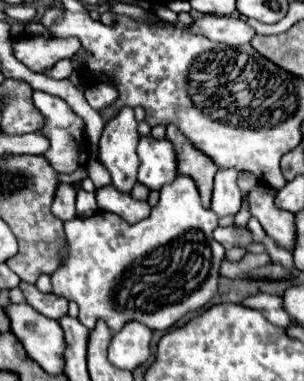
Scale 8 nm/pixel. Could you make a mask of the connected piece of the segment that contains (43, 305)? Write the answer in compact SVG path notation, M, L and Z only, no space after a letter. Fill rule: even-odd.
M21 282L19 288L23 290L27 304L31 304L43 316L57 320L57 318L67 314L67 300L63 296L53 296L53 292L43 294L43 292L37 290L35 284L25 284L25 282Z

